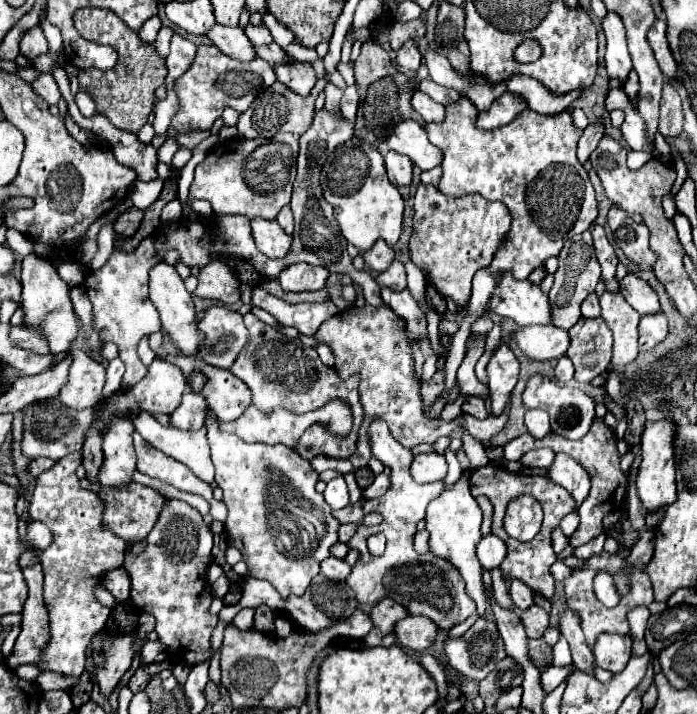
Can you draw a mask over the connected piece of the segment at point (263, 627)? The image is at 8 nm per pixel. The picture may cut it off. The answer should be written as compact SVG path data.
M258 606L254 610L254 628L260 632L274 632L274 612L268 606Z

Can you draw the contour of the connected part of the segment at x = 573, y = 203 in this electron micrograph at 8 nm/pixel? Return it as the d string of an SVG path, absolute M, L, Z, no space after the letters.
M460 98L446 106L444 122L426 124L428 140L444 152L444 172L436 188L450 198L482 194L490 202L502 202L512 216L510 232L496 250L492 264L474 276L468 318L464 318L458 334L454 334L450 356L446 360L446 388L454 386L456 370L466 354L470 324L486 312L498 276L510 270L518 280L528 278L534 268L544 264L544 260L558 256L568 240L588 230L598 216L592 182L576 158L576 144L582 130L572 124L568 110L556 116L524 110L510 124L488 132L476 128L476 116L476 106L470 100Z

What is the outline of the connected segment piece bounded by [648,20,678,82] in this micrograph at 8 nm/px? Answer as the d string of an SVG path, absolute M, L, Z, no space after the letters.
M656 20L654 26L648 30L648 42L654 50L654 56L658 60L658 66L660 70L664 72L666 78L678 82L678 74L676 74L676 62L672 58L672 52L668 48L668 42L666 42L666 22L664 20Z

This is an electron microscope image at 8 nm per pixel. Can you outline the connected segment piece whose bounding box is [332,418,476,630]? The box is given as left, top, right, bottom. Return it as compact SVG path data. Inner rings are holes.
M382 418L372 420L368 428L370 436L370 450L372 454L384 462L384 466L390 466L392 476L390 476L390 488L386 490L384 496L380 498L362 498L356 504L348 504L342 510L334 510L332 516L338 522L354 522L358 524L356 534L350 538L348 546L360 552L358 562L352 566L352 572L346 578L346 584L354 590L356 600L360 604L374 606L382 598L392 598L406 606L408 614L418 614L418 616L428 616L430 620L436 622L438 628L450 630L458 622L464 622L468 616L476 612L474 600L468 598L464 580L460 572L446 560L436 554L418 554L414 550L414 534L416 534L416 524L426 516L426 506L428 502L438 494L438 490L444 490L442 482L434 484L418 484L410 478L410 462L412 462L412 450L400 446L388 430L388 424ZM368 512L380 512L384 516L384 522L380 526L364 526L360 524L362 516ZM382 532L388 538L388 546L384 556L372 556L366 548L366 538L372 534Z

